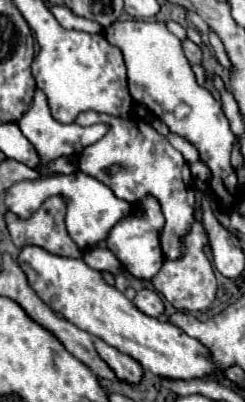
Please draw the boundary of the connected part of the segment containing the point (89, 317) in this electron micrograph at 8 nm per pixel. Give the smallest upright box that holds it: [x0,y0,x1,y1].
[18,245,218,379]

